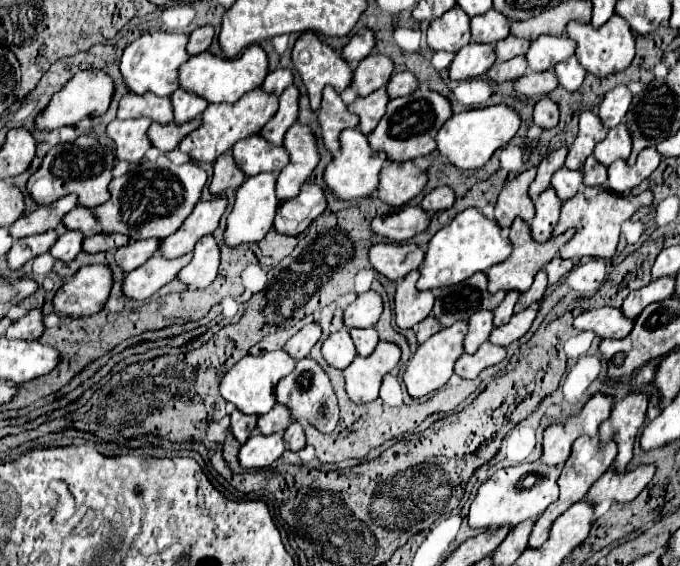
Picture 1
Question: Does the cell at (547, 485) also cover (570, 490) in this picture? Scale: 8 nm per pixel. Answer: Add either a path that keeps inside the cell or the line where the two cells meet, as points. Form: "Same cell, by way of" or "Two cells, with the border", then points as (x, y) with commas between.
Two cells, with the border (536, 519), (553, 502), (559, 499), (560, 485), (558, 479), (562, 472), (561, 467)

